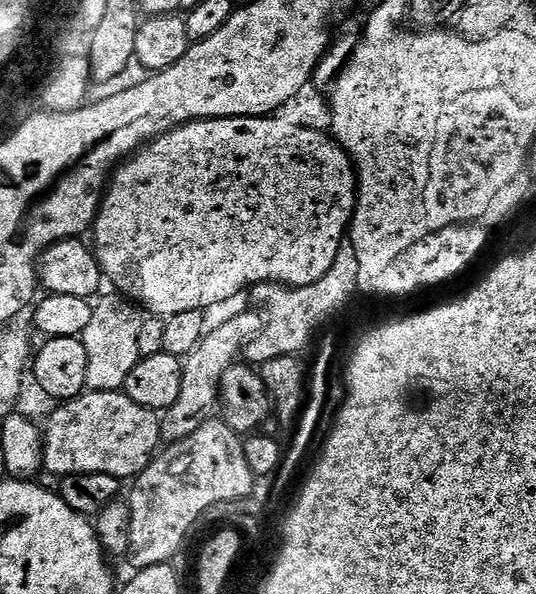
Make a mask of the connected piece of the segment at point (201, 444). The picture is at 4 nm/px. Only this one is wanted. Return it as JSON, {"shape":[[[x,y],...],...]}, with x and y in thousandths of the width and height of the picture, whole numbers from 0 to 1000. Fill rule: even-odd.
{"shape":[[[382,710],[366,727],[306,756],[313,759],[300,758],[280,776],[274,788],[261,795],[257,820],[250,822],[243,837],[235,840],[243,855],[235,923],[239,921],[246,938],[243,948],[248,960],[269,960],[285,955],[287,949],[323,943],[323,936],[338,924],[354,891],[364,880],[368,884],[388,854],[414,843],[438,843],[442,837],[465,835],[472,828],[474,803],[455,773],[453,754],[429,753],[431,734],[422,731],[416,717],[405,717]]]}

